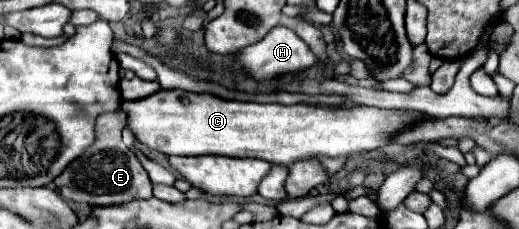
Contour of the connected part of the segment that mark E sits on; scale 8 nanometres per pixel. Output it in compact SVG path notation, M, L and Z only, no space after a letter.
M102 113L96 119L96 141L88 147L82 157L74 159L56 179L56 187L60 189L62 197L84 203L90 207L106 207L106 205L122 205L134 199L150 199L152 197L152 181L146 169L140 165L134 151L130 151L122 143L122 127L124 115L122 113Z

